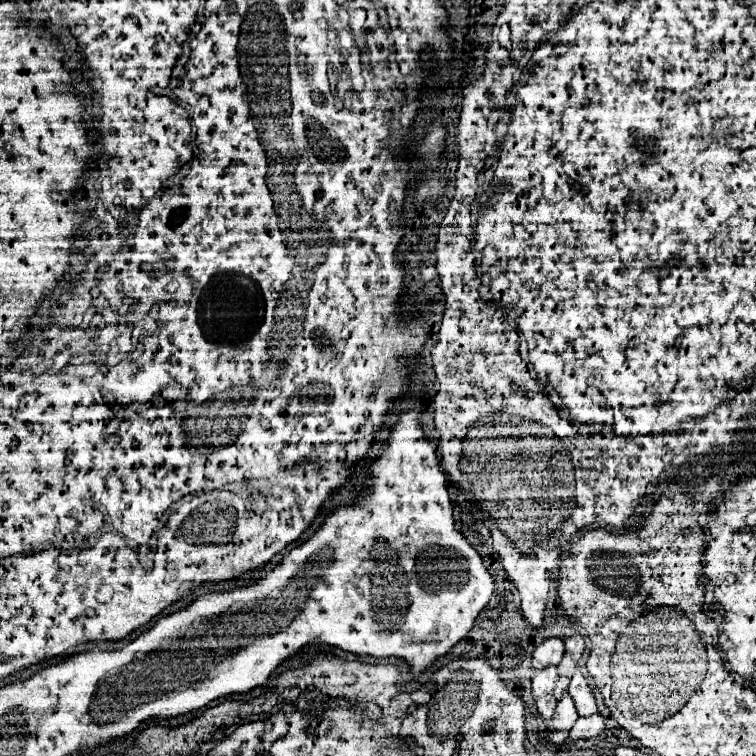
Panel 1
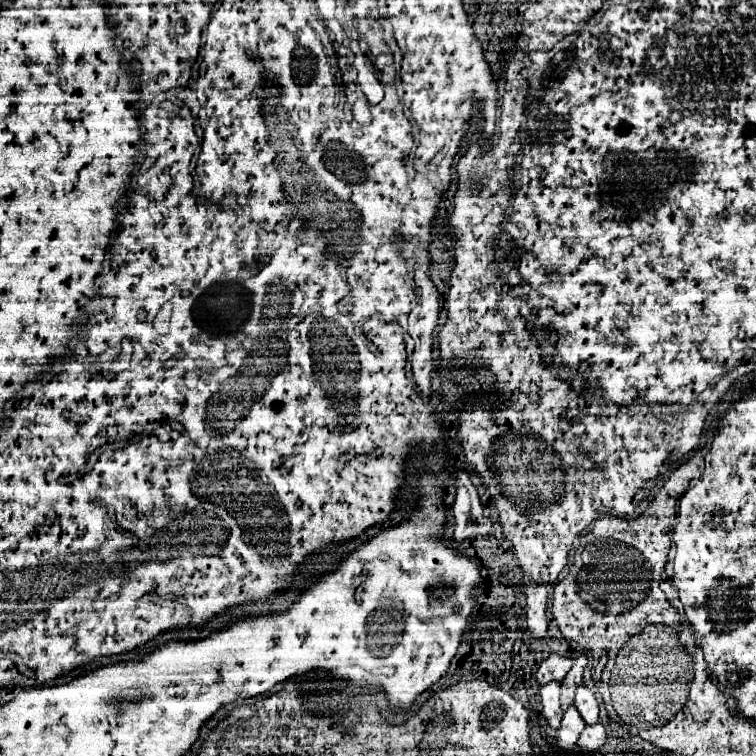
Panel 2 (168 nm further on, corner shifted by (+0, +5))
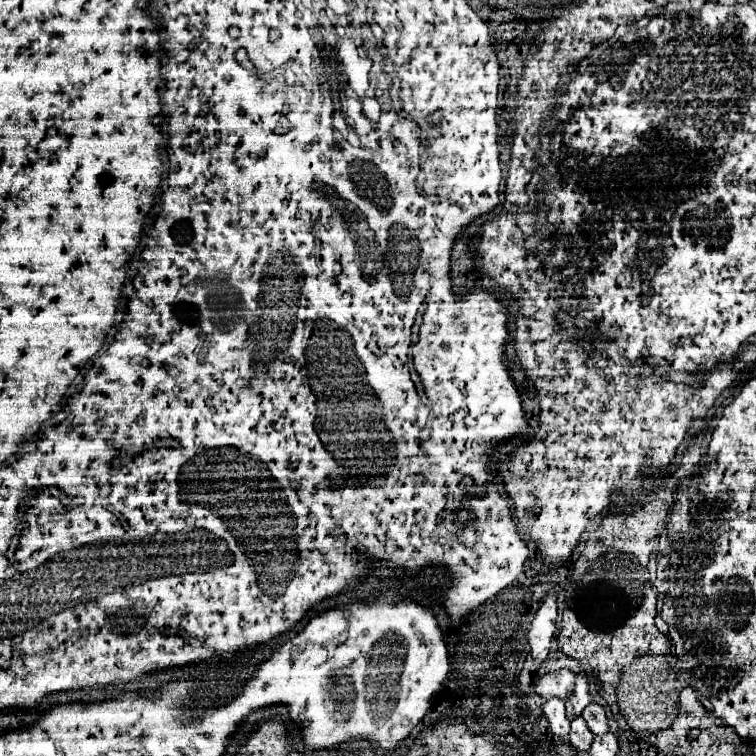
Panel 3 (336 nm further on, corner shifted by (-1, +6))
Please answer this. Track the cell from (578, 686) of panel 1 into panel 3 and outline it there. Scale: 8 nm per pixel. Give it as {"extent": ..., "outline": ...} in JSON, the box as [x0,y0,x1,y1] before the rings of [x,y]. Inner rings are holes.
{"extent":[583,704,609,734],"outline":[[[589,704],[583,712],[583,720],[587,722],[589,730],[593,734],[605,734],[609,732],[609,726],[607,726],[607,714],[603,710],[603,706],[599,704]]]}

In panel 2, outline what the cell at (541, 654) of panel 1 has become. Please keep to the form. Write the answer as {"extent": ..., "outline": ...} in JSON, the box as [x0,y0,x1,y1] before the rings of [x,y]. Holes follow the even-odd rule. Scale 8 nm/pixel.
{"extent":[536,653,572,683],"outline":[[[550,653],[548,659],[544,659],[536,671],[538,683],[548,683],[548,681],[562,681],[568,669],[572,667],[572,661],[560,653]]]}

